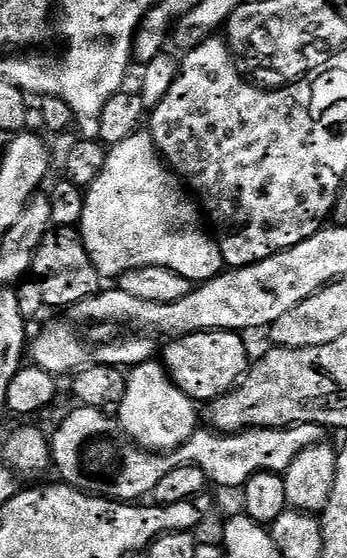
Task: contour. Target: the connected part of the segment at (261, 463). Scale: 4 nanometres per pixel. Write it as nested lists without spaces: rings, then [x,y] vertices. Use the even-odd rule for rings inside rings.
[[[76,406],[73,409],[73,412],[57,426],[56,433],[54,431],[51,433],[52,463],[55,471],[57,473],[60,471],[59,479],[63,483],[91,496],[101,496],[107,500],[143,501],[145,498],[151,497],[154,486],[158,486],[159,480],[165,474],[170,474],[170,470],[183,464],[198,466],[198,470],[205,472],[213,485],[240,490],[243,489],[250,477],[259,472],[283,474],[290,466],[290,462],[294,462],[294,458],[298,458],[298,454],[302,454],[304,448],[323,444],[326,440],[326,436],[324,436],[326,429],[323,424],[296,424],[293,428],[248,428],[244,432],[231,434],[221,434],[207,426],[200,426],[181,448],[176,448],[173,452],[150,452],[146,448],[141,448],[124,433],[124,429],[120,427],[120,421],[115,415],[99,408]]]

